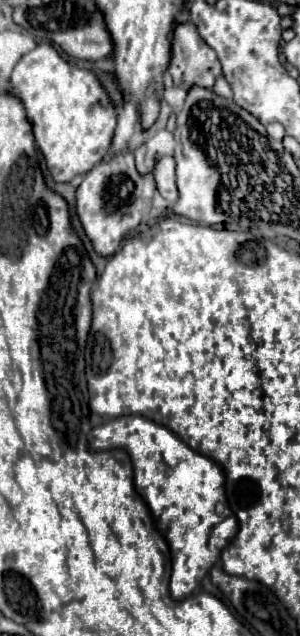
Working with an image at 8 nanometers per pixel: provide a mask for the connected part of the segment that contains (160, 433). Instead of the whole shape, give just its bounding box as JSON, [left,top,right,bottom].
[89,416,237,600]

